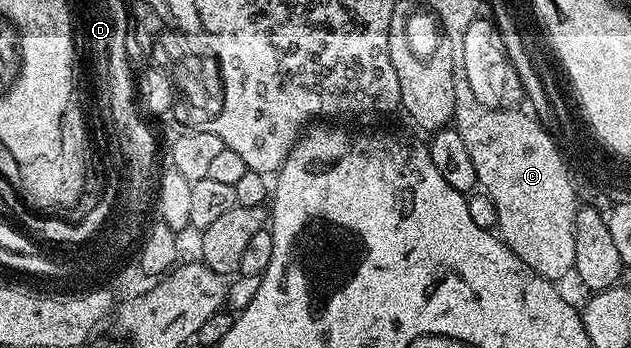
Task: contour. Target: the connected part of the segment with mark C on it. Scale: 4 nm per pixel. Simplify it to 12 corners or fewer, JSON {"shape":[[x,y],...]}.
{"shape":[[456,85],[453,126],[497,234],[541,277],[575,270],[577,188],[547,135]]}

